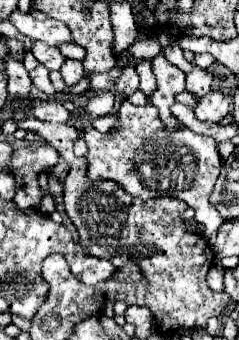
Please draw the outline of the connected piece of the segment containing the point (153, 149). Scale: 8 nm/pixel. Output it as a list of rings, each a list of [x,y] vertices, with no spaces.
[[[122,101],[118,109],[116,123],[120,127],[100,133],[92,125],[86,125],[88,155],[88,175],[92,179],[112,179],[120,183],[126,193],[140,197],[144,201],[154,197],[176,197],[196,211],[196,221],[206,225],[202,233],[210,243],[216,239],[216,231],[222,225],[222,215],[210,203],[214,183],[220,173],[220,155],[216,139],[206,135],[190,137],[188,129],[180,133],[164,133],[159,112],[154,105],[132,105]]]

